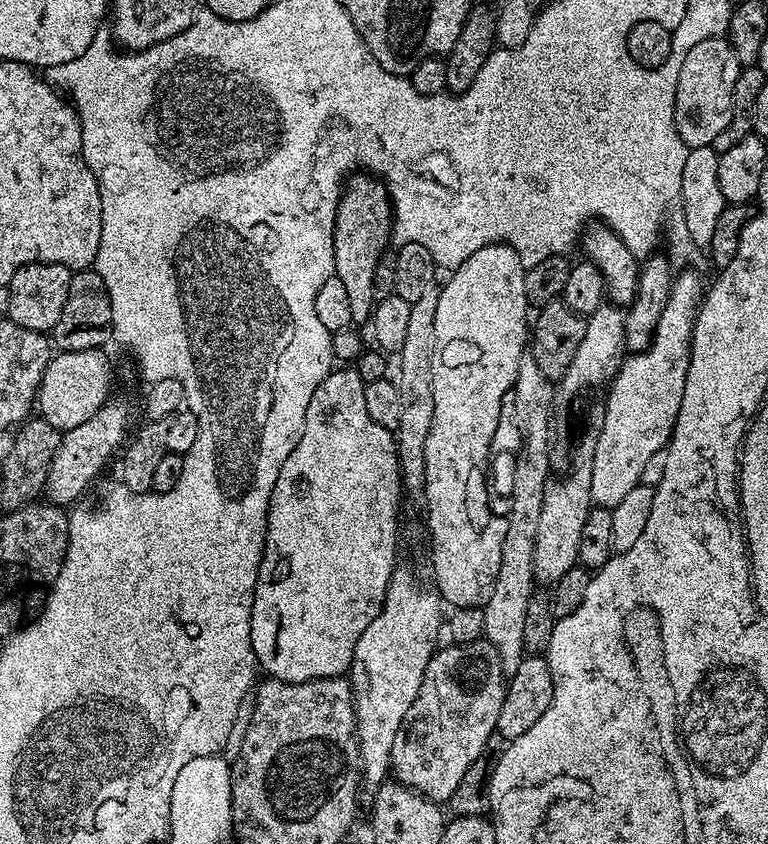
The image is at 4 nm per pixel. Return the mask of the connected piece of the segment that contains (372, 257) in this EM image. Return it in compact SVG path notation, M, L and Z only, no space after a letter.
M359 174L343 185L334 222L334 275L342 282L352 307L353 321L367 321L374 307L374 270L385 255L392 235L392 202L383 180L371 174Z

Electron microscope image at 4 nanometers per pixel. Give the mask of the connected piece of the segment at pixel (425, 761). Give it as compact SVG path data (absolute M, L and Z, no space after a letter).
M481 638L464 647L441 647L430 658L426 666L426 674L422 678L422 690L418 690L418 698L414 698L414 706L406 710L406 718L394 734L394 750L390 772L399 783L437 802L451 801L454 790L458 790L458 782L462 782L462 774L470 770L470 762L474 758L485 755L488 739L496 732L498 710L502 710L506 677L502 670L502 662L498 658L498 650Z

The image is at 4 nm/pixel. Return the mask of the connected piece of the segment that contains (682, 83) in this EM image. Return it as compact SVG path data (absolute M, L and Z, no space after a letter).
M724 38L698 42L698 46L686 54L676 83L674 122L682 142L689 148L707 148L726 130L732 117L734 82L738 82L741 67Z

